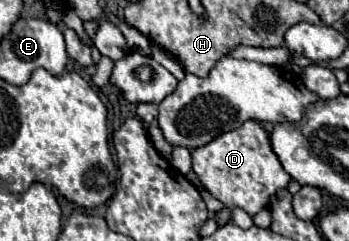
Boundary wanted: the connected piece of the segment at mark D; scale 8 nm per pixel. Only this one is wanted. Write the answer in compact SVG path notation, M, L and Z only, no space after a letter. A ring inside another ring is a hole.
M245 121L239 129L227 131L215 137L211 143L193 149L193 171L205 185L205 189L223 201L225 209L217 213L219 225L225 225L231 219L231 209L241 207L249 215L257 215L267 203L269 197L293 181L289 173L285 173L279 157L273 153L269 145L269 133L257 121Z

